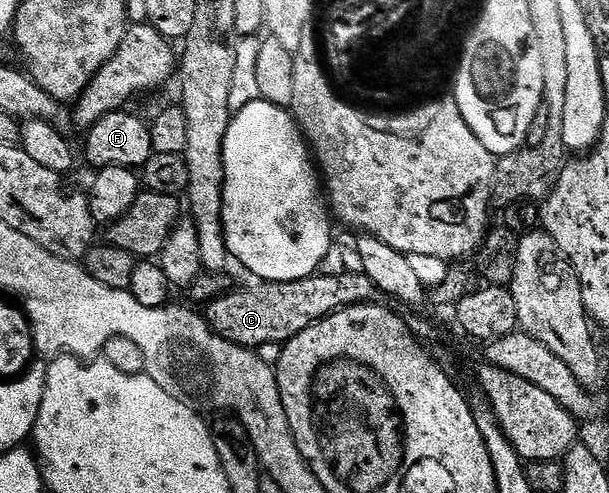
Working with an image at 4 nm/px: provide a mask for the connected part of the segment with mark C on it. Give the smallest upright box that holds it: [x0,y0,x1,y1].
[205,272,385,348]

